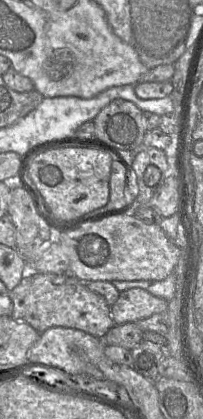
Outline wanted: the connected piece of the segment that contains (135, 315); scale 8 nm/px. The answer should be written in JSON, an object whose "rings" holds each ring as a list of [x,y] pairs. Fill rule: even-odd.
{"rings":[[[130,288],[120,292],[116,302],[110,306],[115,324],[138,321],[155,313],[166,311],[168,302],[142,288]]]}

